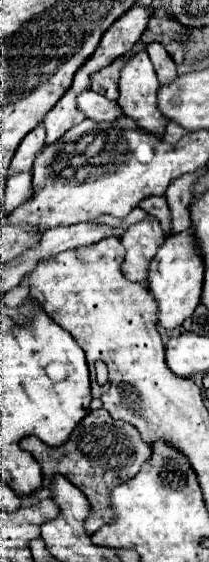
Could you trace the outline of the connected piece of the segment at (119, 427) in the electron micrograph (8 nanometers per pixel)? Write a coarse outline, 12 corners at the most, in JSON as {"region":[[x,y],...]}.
{"region":[[91,410],[61,446],[19,442],[45,478],[63,474],[91,504],[89,536],[109,492],[151,456],[137,428]]}

